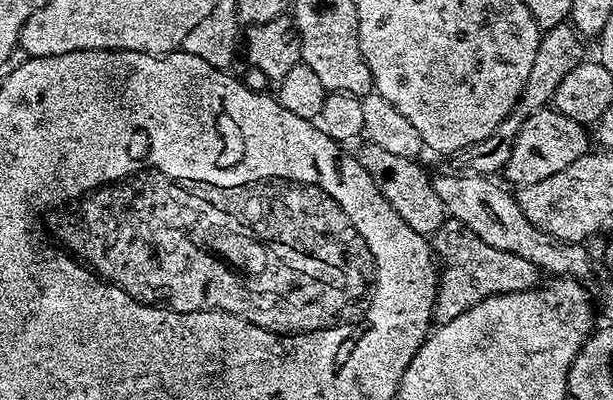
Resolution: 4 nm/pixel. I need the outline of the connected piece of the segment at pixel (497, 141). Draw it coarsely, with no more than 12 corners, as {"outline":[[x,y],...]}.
{"outline":[[570,23],[546,29],[507,117],[466,149],[472,173],[507,164],[517,130],[584,63]]}

